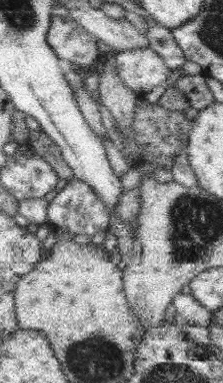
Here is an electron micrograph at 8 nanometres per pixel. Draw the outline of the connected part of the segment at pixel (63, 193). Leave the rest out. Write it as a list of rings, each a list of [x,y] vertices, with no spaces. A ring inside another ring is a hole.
[[[78,177],[68,180],[66,186],[49,203],[48,219],[52,228],[67,230],[72,234],[89,235],[93,237],[102,232],[108,232],[111,225],[110,209],[96,191],[80,181]]]

